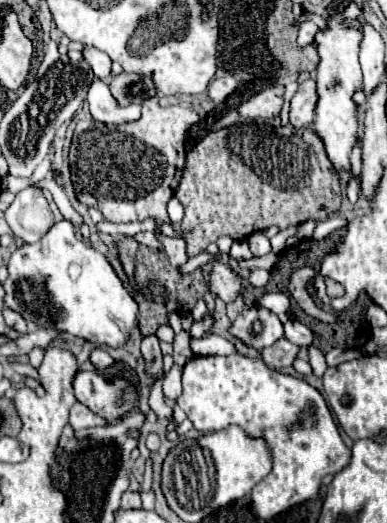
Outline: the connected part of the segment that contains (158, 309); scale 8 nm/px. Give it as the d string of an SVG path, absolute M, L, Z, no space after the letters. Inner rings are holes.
M124 237L116 245L118 245L118 251L120 251L122 267L124 267L126 275L128 275L128 285L130 285L132 297L136 299L136 303L140 307L138 327L140 327L142 337L152 335L158 329L158 325L166 325L170 311L176 311L178 315L190 313L198 299L204 299L208 303L210 311L214 309L214 297L212 297L212 293L208 291L208 287L204 283L202 269L196 269L194 273L182 275L178 271L178 267L170 265L168 257L160 249L150 249L146 245L140 245L132 237ZM132 255L134 255L134 259L132 259Z

